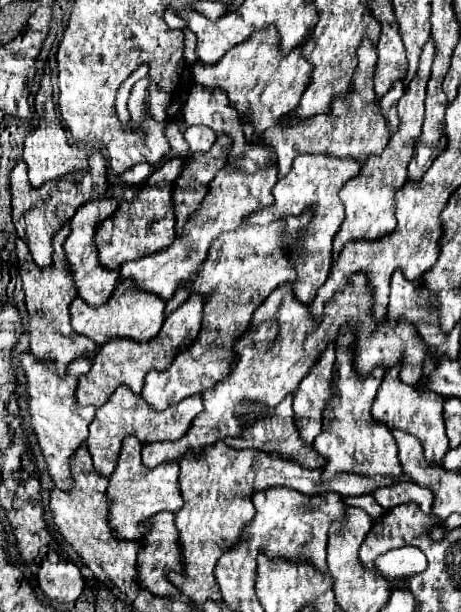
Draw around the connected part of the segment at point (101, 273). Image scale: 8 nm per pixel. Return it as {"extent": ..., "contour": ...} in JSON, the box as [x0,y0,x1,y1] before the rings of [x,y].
{"extent":[63,198,119,306],"contour":[[[101,198],[101,200],[87,202],[87,204],[79,206],[79,210],[75,212],[75,216],[71,218],[71,236],[67,236],[67,240],[65,240],[65,244],[63,244],[63,248],[65,248],[65,258],[67,258],[67,264],[69,264],[73,282],[75,282],[75,286],[77,286],[77,294],[79,294],[79,298],[83,298],[85,302],[89,302],[91,306],[99,306],[99,304],[107,302],[107,298],[111,296],[113,288],[115,288],[117,282],[119,282],[117,270],[107,270],[107,268],[103,268],[103,266],[97,262],[95,244],[93,244],[93,232],[95,232],[97,222],[105,220],[107,216],[111,216],[111,214],[115,212],[117,204],[119,204],[117,200]]]}

